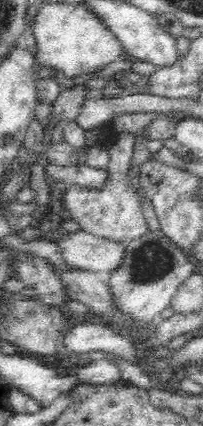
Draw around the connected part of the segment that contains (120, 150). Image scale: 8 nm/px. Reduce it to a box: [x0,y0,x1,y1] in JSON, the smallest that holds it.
[63,132,150,241]

